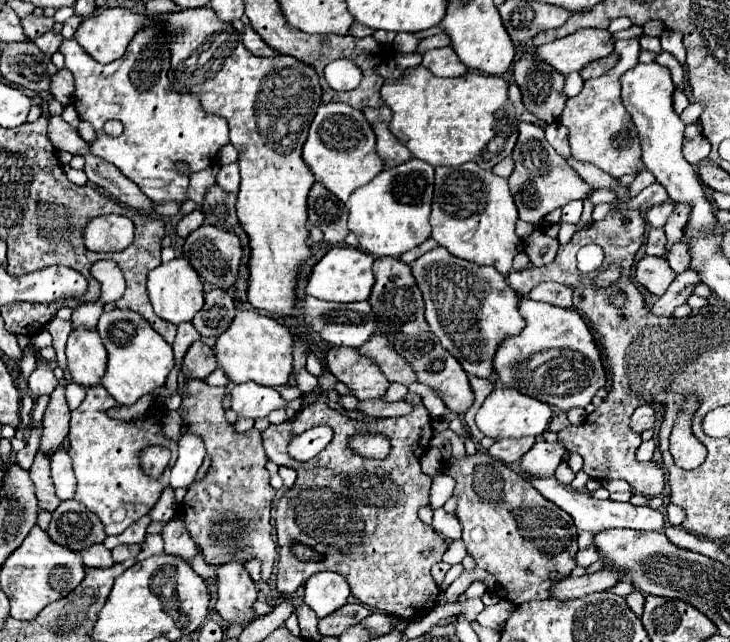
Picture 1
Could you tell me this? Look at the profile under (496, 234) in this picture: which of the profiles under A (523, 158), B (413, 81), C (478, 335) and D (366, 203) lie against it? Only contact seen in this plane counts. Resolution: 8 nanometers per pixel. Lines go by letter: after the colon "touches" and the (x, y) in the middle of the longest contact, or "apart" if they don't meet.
A: touches (513, 198)
B: touches (464, 163)
C: touches (471, 261)
D: touches (431, 202)

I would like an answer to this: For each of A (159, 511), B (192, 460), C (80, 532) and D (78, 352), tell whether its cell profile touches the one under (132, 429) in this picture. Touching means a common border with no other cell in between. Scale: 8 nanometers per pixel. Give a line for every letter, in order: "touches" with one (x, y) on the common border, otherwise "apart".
A: touches (157, 500)
B: touches (174, 463)
C: touches (93, 513)
D: touches (94, 386)

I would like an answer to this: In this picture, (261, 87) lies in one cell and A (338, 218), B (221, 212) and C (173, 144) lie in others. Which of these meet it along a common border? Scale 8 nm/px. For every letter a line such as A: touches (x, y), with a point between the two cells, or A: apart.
A: touches (307, 206)
B: touches (236, 211)
C: touches (192, 94)

